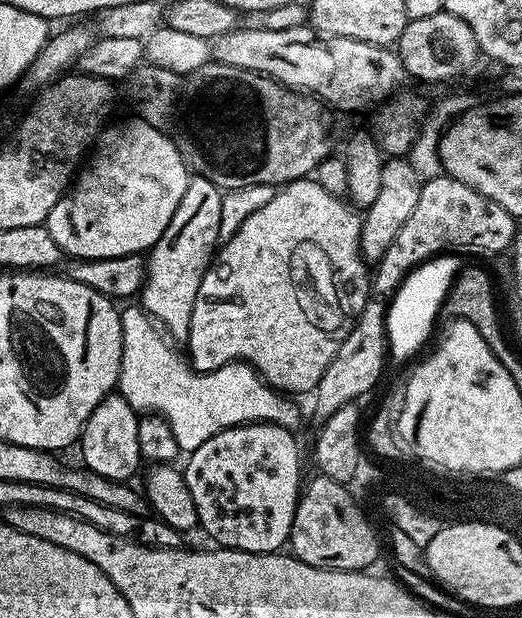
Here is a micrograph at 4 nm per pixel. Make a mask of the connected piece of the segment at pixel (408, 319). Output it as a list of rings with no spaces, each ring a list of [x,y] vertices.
[[[441,253],[413,268],[392,294],[387,305],[386,339],[389,355],[396,360],[412,357],[429,338],[436,316],[443,309],[462,262],[453,253]]]

